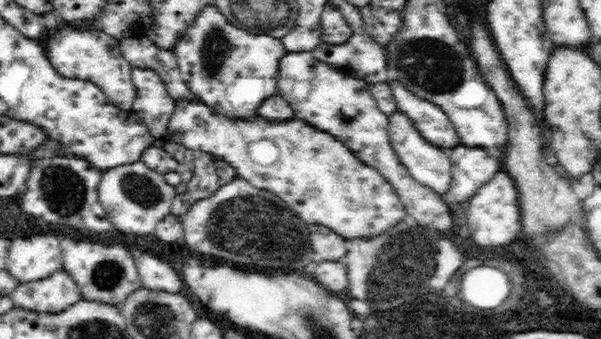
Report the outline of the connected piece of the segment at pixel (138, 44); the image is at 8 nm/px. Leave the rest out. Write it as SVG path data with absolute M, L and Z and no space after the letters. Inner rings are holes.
M148 36L121 38L119 43L123 56L133 68L150 68L158 73L175 102L193 96L182 80L174 50L160 48Z

